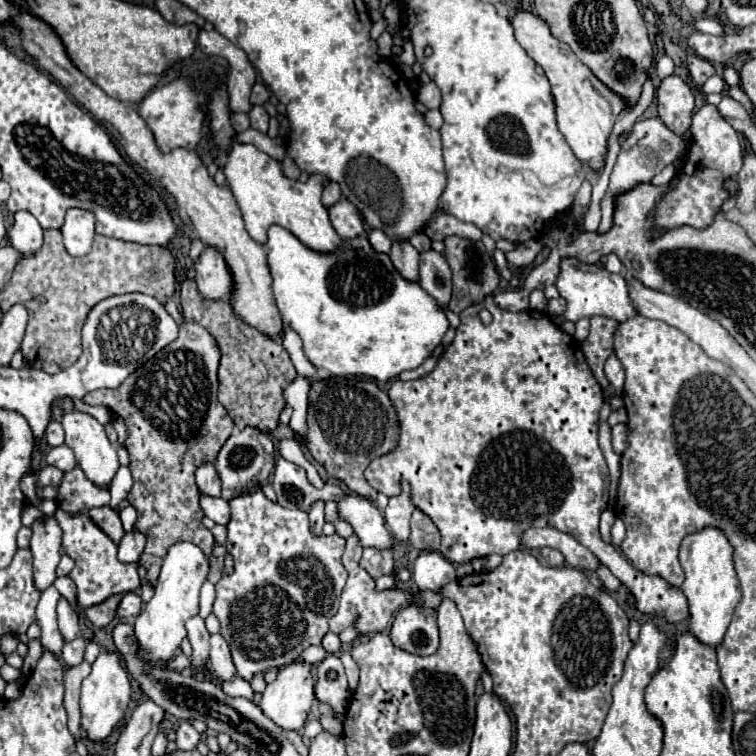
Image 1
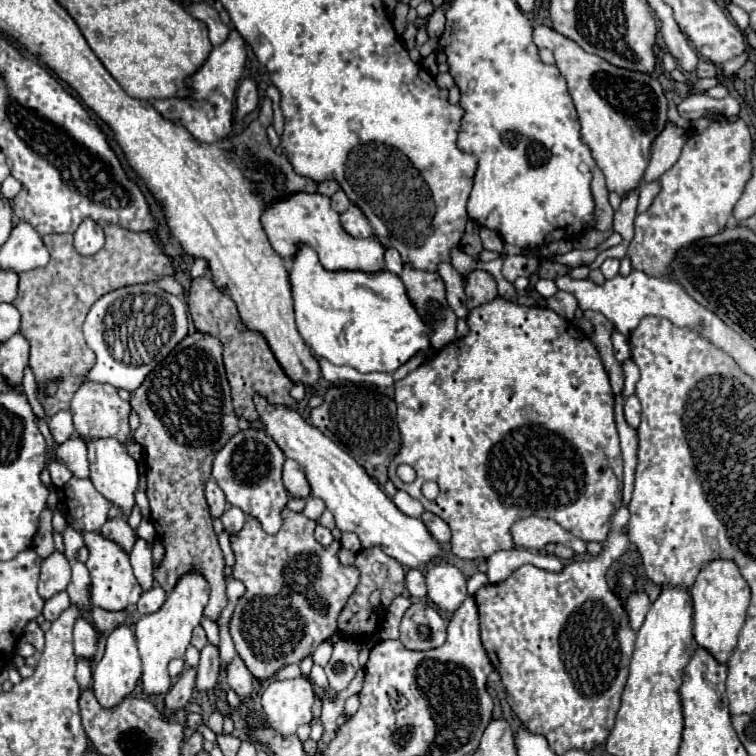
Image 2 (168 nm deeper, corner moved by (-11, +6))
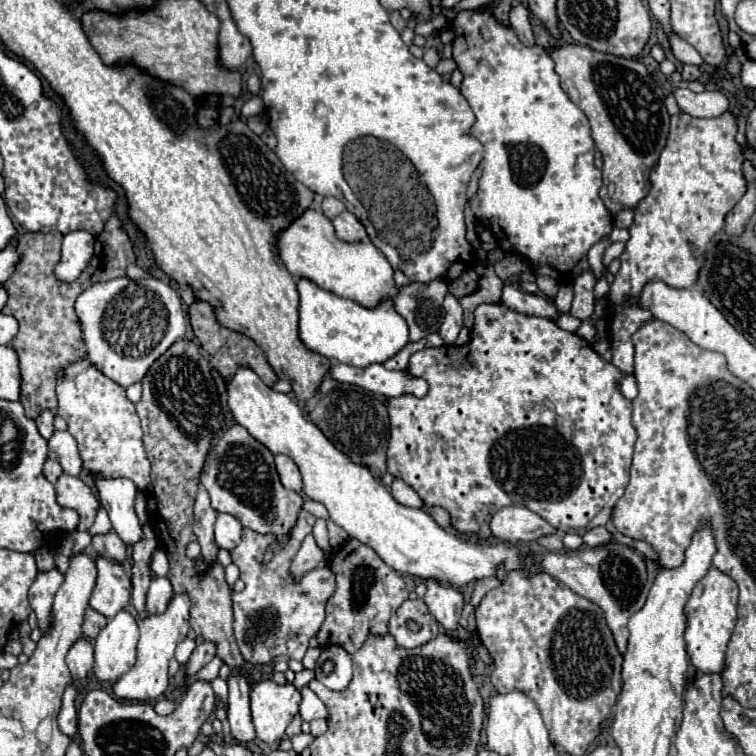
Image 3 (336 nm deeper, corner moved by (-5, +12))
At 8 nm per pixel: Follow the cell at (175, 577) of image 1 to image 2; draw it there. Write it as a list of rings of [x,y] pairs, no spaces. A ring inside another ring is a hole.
[[[190,570],[178,580],[178,584],[166,596],[166,602],[158,612],[146,614],[136,622],[136,640],[138,640],[140,658],[144,664],[142,688],[146,694],[166,694],[170,690],[172,682],[168,676],[168,662],[172,658],[182,658],[186,648],[190,646],[192,630],[202,620],[204,606],[208,604],[208,594],[210,594],[210,586],[206,578],[200,572]]]

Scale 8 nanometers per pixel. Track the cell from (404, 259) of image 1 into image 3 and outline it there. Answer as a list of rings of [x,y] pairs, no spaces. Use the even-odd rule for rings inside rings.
[[[442,280],[400,288],[400,294],[394,300],[394,308],[410,328],[410,342],[438,332],[440,324],[444,322],[442,302],[446,294],[448,286]]]

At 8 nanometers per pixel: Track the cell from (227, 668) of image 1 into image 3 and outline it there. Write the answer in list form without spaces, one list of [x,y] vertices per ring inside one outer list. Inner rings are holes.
[[[232,674],[228,678],[228,722],[236,742],[252,744],[256,740],[254,724],[250,720],[250,684],[244,674]]]

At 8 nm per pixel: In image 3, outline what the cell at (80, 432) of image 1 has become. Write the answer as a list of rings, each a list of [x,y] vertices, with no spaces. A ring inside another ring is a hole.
[[[94,476],[94,482],[100,490],[100,502],[110,516],[114,532],[122,538],[126,546],[134,546],[142,538],[142,524],[134,508],[134,482],[126,478],[106,480],[100,476]]]

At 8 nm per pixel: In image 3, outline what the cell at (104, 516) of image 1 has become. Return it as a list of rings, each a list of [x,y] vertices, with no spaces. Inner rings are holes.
[[[112,530],[108,534],[100,534],[100,536],[94,536],[92,538],[92,548],[94,548],[94,554],[100,556],[100,558],[108,558],[108,560],[114,560],[114,562],[120,562],[124,564],[126,560],[126,544],[122,544],[122,540],[118,538],[118,534]]]

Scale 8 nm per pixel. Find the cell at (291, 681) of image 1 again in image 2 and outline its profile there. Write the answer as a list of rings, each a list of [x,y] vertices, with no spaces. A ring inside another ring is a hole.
[[[304,676],[294,680],[274,680],[262,694],[262,712],[266,722],[280,734],[296,734],[298,726],[312,722],[314,704],[312,682]]]

